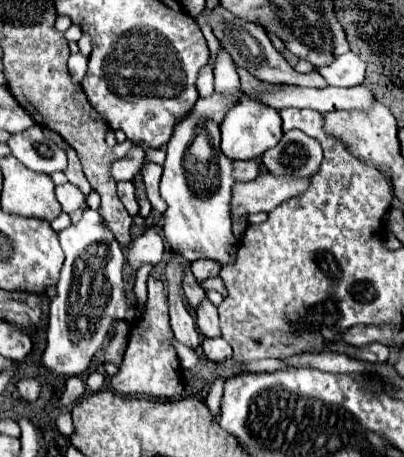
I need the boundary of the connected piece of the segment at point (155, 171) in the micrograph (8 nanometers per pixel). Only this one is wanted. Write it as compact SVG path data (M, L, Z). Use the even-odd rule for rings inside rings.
M146 163L146 167L142 169L142 179L144 179L144 185L146 185L148 201L152 203L152 207L154 207L156 211L164 213L164 211L166 211L166 203L164 203L164 199L160 197L160 191L158 191L160 177L162 177L162 167L156 165L156 163Z

